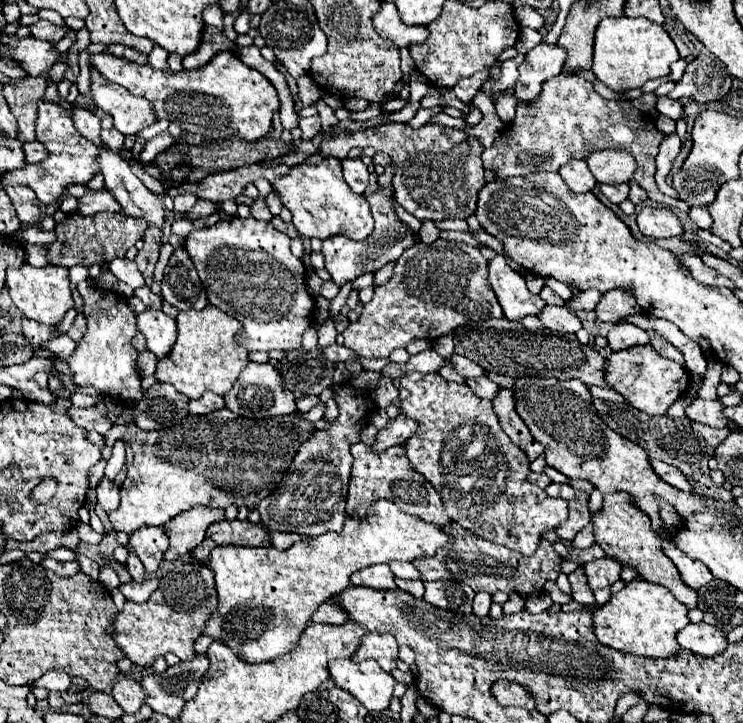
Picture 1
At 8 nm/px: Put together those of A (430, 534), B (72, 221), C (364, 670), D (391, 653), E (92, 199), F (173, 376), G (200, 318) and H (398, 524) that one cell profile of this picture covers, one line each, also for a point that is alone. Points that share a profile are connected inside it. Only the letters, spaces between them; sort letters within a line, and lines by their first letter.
A H
B
C
D
E
F G

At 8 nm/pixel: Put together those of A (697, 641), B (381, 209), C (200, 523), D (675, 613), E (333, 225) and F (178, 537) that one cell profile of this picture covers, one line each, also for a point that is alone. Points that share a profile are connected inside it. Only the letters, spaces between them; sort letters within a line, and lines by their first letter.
A
B
C F
D
E

